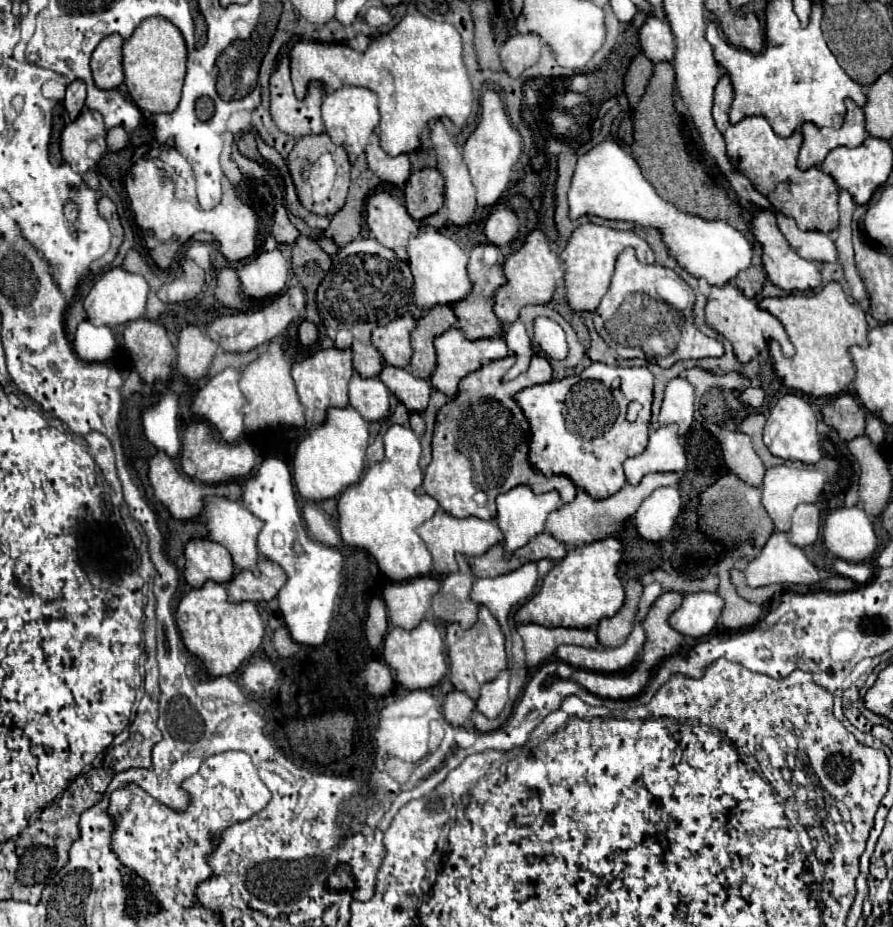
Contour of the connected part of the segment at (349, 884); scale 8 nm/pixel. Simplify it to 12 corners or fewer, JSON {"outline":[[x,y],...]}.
{"outline":[[341,865],[329,879],[329,887],[353,889],[353,875]]}

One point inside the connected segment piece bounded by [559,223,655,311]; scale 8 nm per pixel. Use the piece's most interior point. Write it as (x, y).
(589, 258)

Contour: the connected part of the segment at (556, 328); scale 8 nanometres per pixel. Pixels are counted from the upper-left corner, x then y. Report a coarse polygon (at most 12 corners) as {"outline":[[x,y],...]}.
{"outline":[[549,317],[535,319],[535,341],[551,359],[569,353],[565,331]]}

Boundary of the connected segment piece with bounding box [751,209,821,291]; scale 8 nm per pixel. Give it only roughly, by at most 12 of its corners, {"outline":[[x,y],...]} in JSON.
{"outline":[[757,209],[751,231],[777,287],[807,291],[821,283],[817,263],[801,259],[773,211]]}

